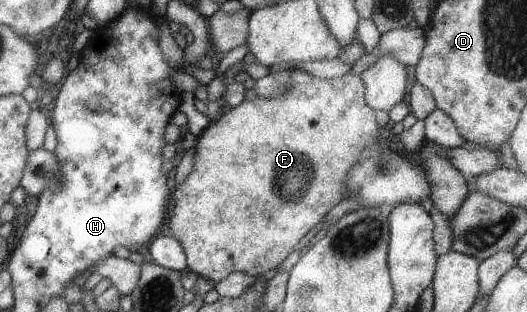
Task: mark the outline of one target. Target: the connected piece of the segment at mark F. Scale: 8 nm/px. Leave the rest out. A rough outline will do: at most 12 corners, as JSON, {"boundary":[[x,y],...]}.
{"boundary":[[293,69],[197,137],[190,276],[277,268],[379,136],[360,75]]}

